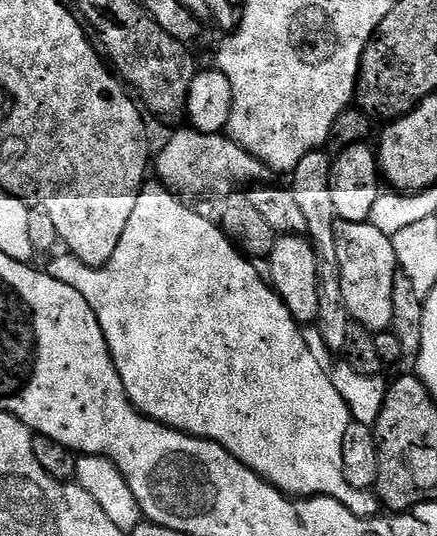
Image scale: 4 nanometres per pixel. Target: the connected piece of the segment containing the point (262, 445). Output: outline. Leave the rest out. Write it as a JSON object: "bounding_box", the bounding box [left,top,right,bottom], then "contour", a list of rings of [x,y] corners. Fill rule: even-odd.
{"bounding_box":[51,183,378,518],"contour":[[[145,183],[144,189],[138,194],[138,206],[134,206],[134,214],[130,214],[130,222],[126,222],[126,234],[122,234],[122,242],[118,242],[118,250],[114,250],[114,258],[110,258],[110,262],[106,262],[100,268],[81,267],[80,276],[72,276],[76,272],[77,265],[68,264],[67,255],[64,257],[56,254],[51,257],[51,260],[53,259],[51,267],[58,282],[66,282],[66,286],[74,286],[74,290],[78,290],[78,294],[82,294],[82,298],[90,302],[90,310],[94,310],[98,318],[98,326],[102,326],[106,346],[112,353],[112,361],[116,363],[116,369],[126,386],[126,394],[131,398],[132,405],[151,420],[163,424],[165,428],[174,428],[178,432],[188,433],[189,436],[197,436],[199,440],[220,444],[230,454],[234,454],[238,462],[242,462],[250,470],[264,477],[285,496],[293,498],[329,496],[342,502],[342,506],[346,506],[346,510],[350,510],[350,514],[358,518],[372,518],[377,515],[378,497],[375,491],[355,489],[343,477],[342,444],[343,435],[346,434],[350,421],[348,407],[342,394],[338,394],[338,390],[334,390],[334,386],[328,383],[326,370],[322,370],[318,362],[310,358],[310,349],[306,346],[301,325],[297,324],[286,310],[279,294],[272,289],[271,283],[262,275],[261,269],[259,272],[256,269],[259,267],[229,240],[219,223],[208,224],[207,218],[202,213],[187,208],[183,203],[187,204],[177,193],[169,192],[163,184]]]}

